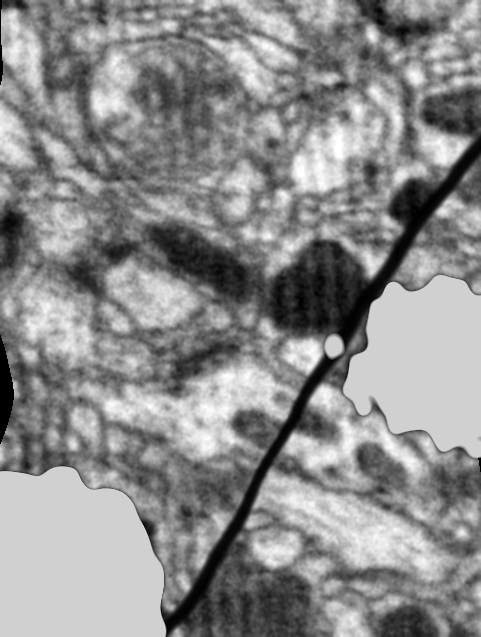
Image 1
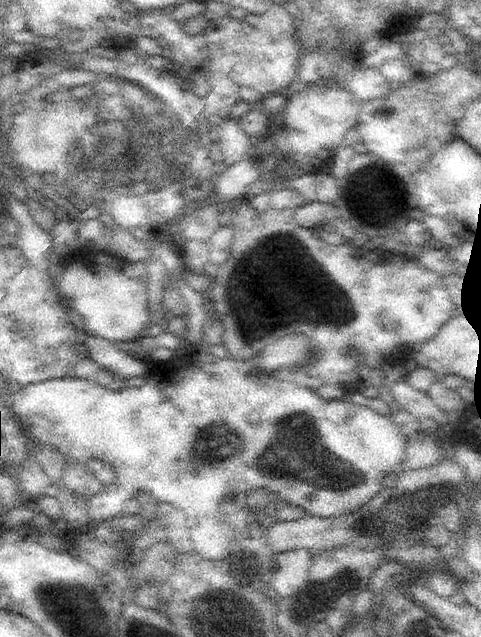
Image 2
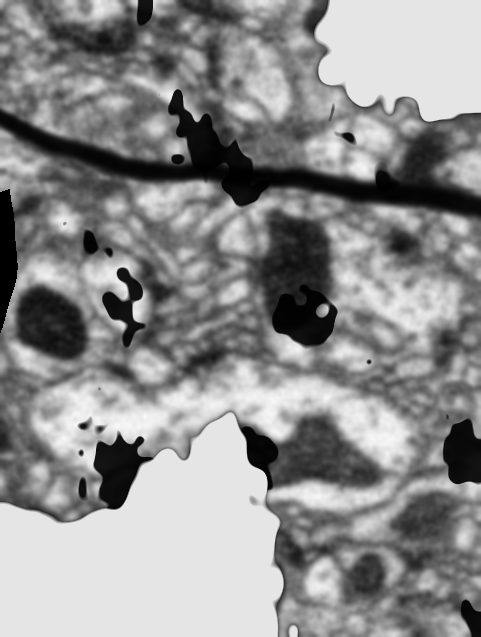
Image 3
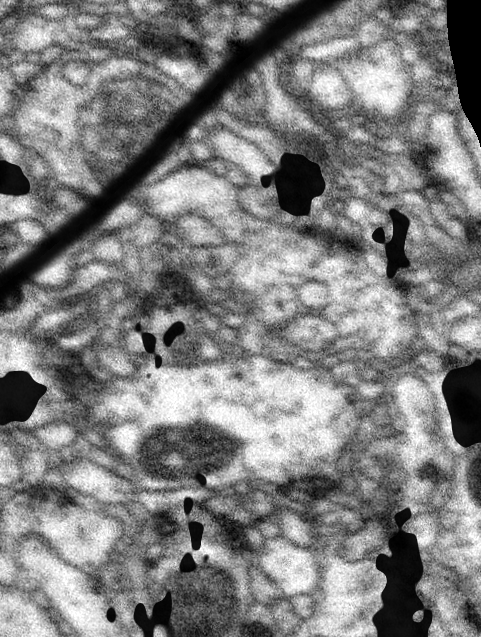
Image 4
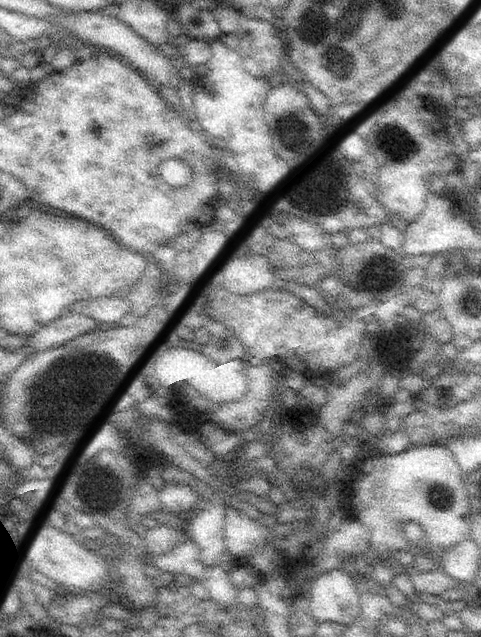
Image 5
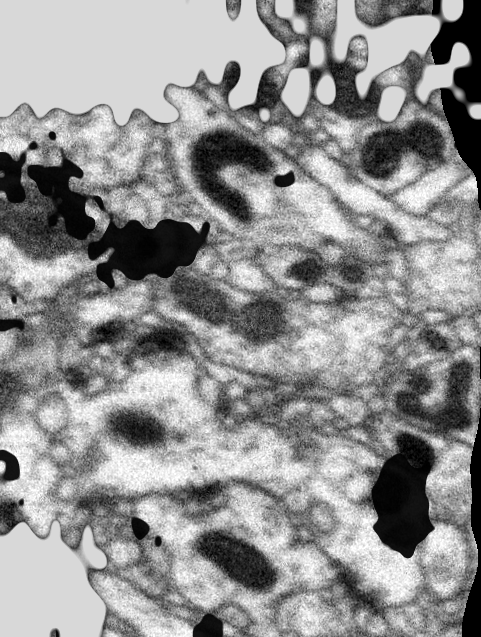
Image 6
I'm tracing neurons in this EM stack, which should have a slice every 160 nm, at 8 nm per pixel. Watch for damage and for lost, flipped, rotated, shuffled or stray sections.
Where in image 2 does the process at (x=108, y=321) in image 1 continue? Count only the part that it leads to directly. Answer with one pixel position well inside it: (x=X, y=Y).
(x=105, y=353)

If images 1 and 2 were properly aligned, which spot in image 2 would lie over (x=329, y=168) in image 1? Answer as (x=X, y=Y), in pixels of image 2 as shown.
(x=288, y=169)

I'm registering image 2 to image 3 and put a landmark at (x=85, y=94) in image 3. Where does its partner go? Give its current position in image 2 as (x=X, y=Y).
(x=71, y=88)

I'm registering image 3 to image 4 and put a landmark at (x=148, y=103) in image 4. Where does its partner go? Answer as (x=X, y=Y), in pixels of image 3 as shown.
(x=132, y=129)

